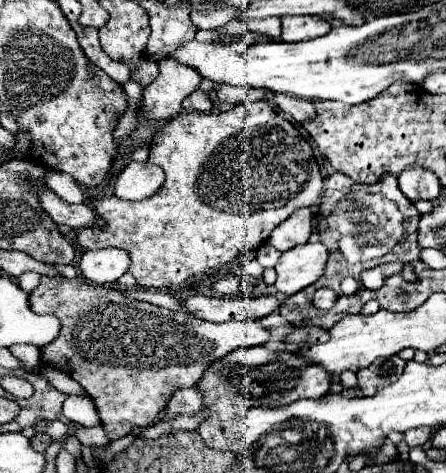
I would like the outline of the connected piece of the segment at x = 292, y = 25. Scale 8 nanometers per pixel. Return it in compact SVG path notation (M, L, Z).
M285 17L283 23L283 35L281 41L297 43L297 41L309 41L321 35L327 35L331 31L331 25L321 17Z

